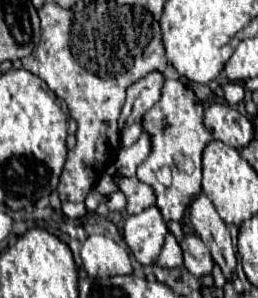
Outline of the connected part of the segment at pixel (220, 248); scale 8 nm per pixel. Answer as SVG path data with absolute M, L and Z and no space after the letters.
M201 192L189 204L189 220L195 232L201 236L205 246L209 248L213 260L221 266L227 280L235 278L235 250L231 246L231 236L227 232L225 222L219 218L211 200Z

